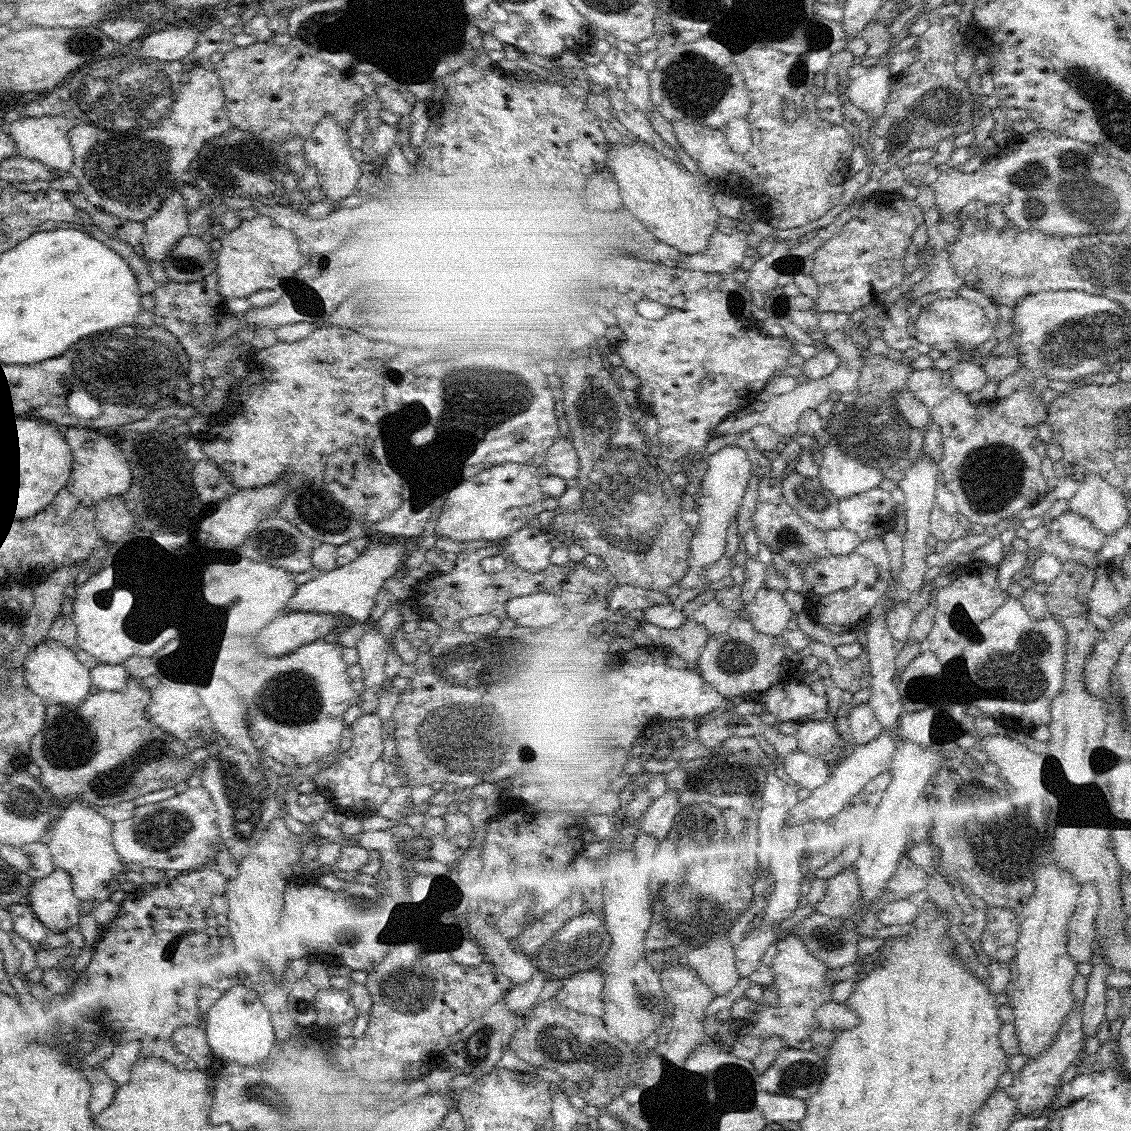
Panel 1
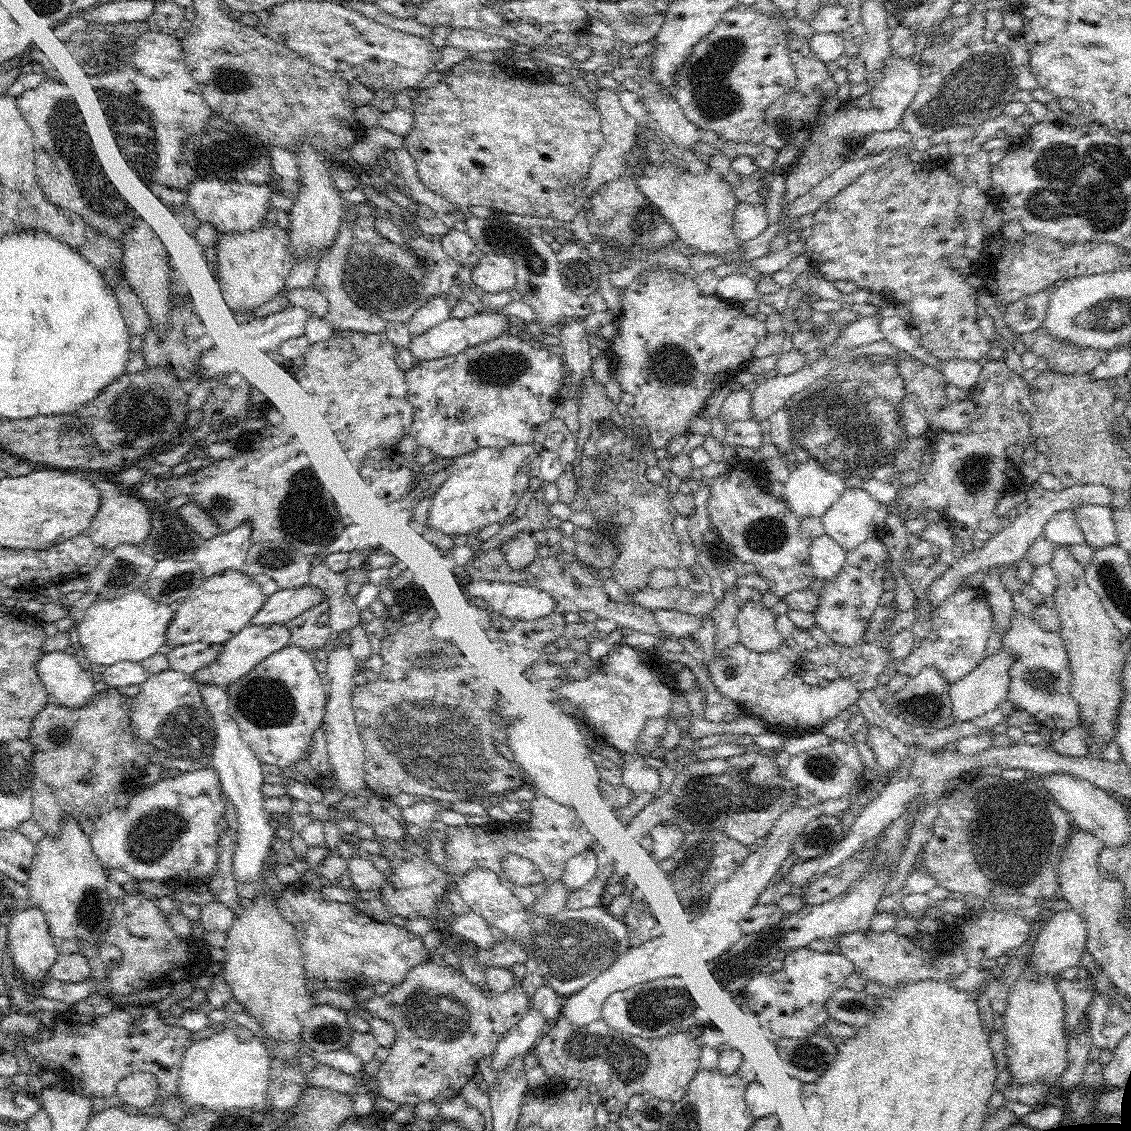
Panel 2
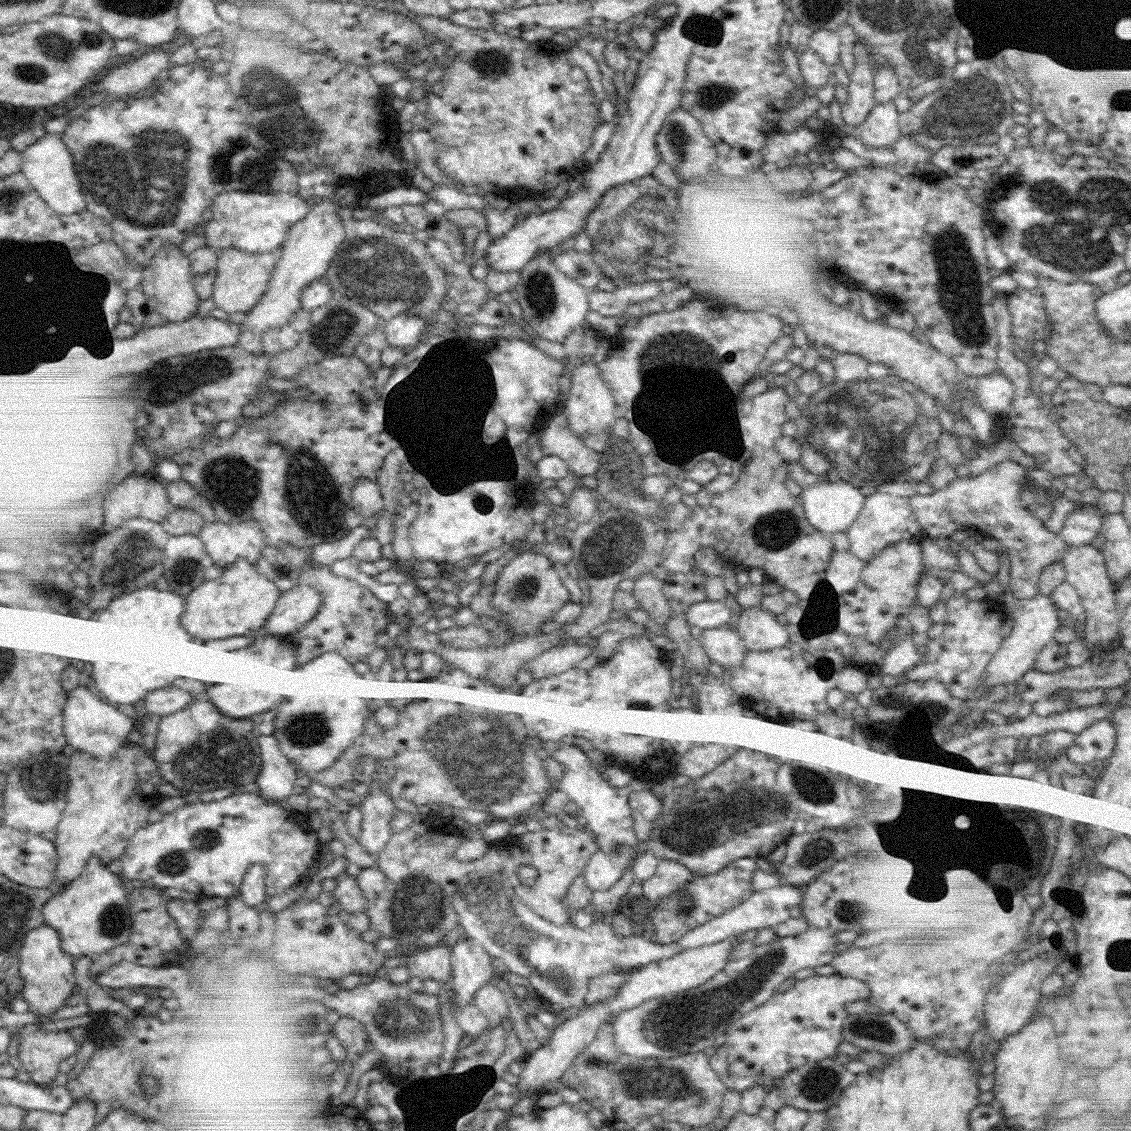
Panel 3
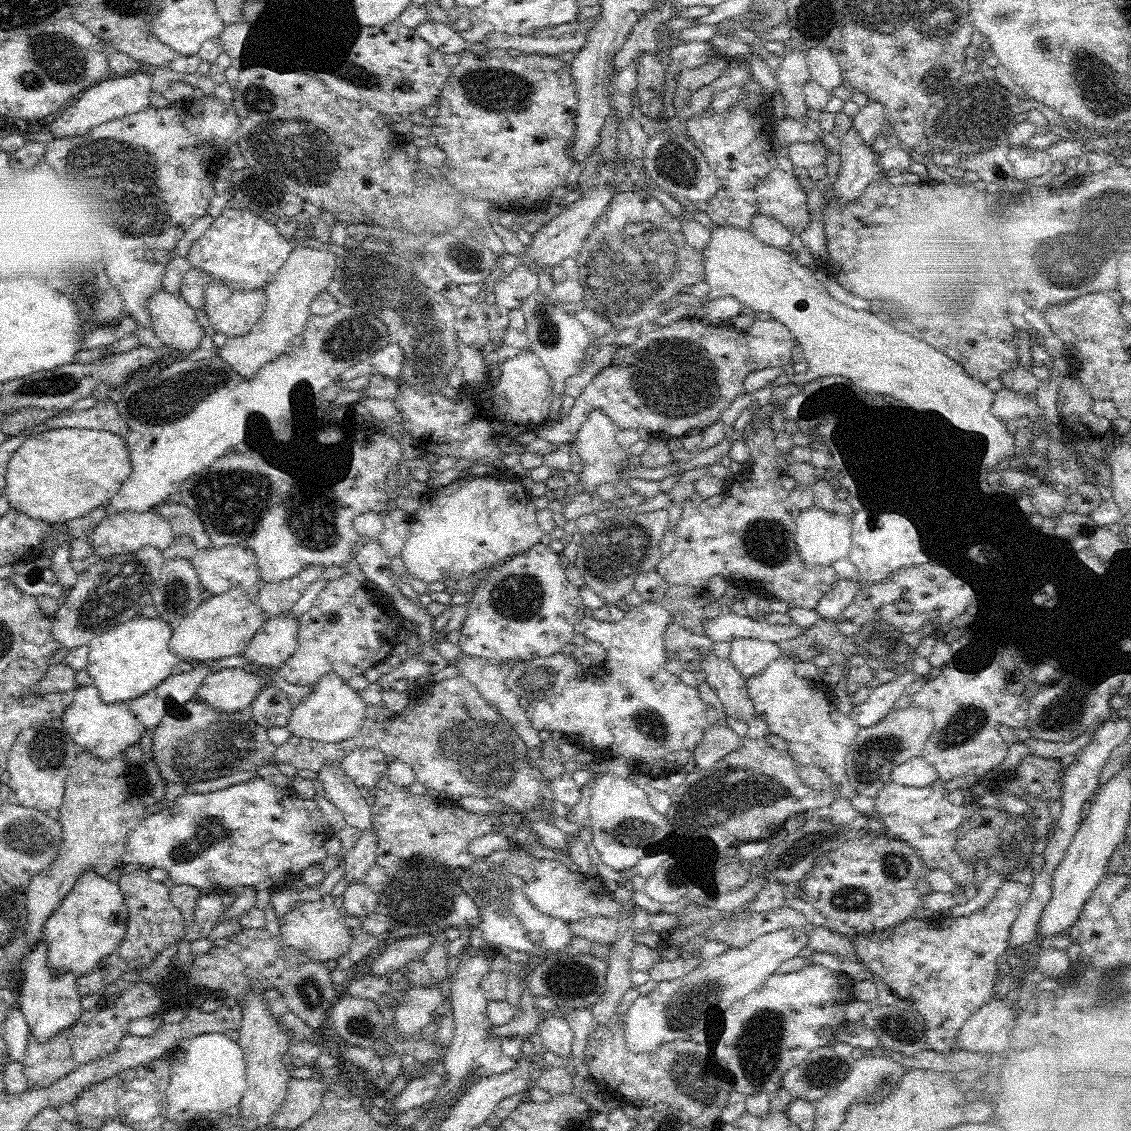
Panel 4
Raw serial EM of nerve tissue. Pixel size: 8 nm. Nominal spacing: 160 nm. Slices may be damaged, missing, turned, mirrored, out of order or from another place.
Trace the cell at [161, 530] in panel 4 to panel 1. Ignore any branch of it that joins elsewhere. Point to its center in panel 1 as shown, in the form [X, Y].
[99, 471]

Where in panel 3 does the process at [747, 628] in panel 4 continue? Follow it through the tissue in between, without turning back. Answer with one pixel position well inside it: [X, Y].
[709, 615]

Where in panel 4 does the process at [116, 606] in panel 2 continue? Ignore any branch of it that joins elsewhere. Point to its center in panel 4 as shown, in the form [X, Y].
[134, 658]

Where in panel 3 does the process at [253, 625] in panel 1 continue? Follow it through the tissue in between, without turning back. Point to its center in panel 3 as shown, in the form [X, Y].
[236, 605]

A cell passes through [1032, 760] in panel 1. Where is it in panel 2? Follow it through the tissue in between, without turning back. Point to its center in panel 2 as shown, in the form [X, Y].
[1093, 810]

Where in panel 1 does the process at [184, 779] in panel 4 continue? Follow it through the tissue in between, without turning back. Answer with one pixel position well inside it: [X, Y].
[175, 706]

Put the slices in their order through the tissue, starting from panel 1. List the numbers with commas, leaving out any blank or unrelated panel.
1, 2, 3, 4

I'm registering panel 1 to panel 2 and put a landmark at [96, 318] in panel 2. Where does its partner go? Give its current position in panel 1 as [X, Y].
[96, 290]

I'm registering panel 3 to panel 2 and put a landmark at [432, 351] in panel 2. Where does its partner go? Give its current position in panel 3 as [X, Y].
[414, 349]

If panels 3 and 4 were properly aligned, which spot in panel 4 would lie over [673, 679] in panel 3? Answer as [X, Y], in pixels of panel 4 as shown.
[671, 690]

